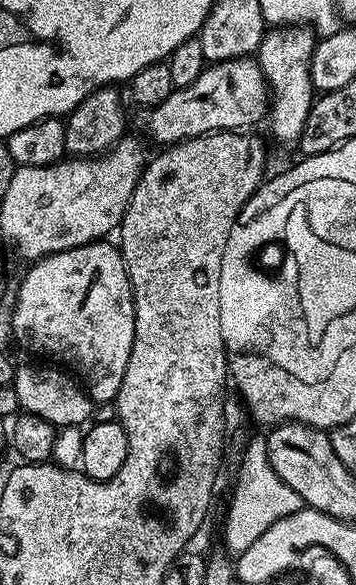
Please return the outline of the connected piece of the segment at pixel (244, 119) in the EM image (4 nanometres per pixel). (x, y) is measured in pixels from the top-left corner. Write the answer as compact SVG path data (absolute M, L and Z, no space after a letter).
M254 57L213 62L193 80L193 84L176 88L161 104L150 107L147 130L160 147L166 148L187 138L214 134L221 130L243 132L247 126L264 121L269 109L267 81Z

